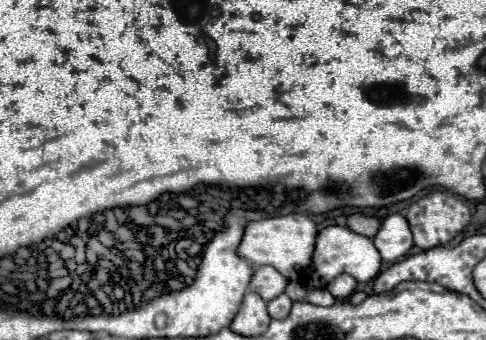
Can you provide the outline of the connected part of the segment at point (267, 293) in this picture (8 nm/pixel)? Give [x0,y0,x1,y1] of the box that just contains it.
[248,265,286,301]

